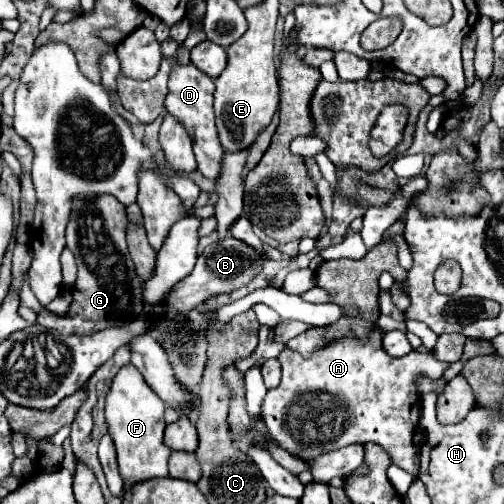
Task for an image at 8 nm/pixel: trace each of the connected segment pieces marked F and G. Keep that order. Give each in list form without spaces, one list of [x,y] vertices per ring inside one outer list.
[[[126,365],[112,381],[112,389],[106,397],[106,421],[108,433],[114,439],[118,453],[118,469],[124,479],[124,485],[136,485],[156,477],[168,477],[168,457],[172,453],[170,447],[164,445],[164,401],[156,397],[156,393],[146,387],[142,375],[136,367]]]
[[[112,195],[94,199],[74,199],[72,217],[66,229],[68,249],[76,255],[78,279],[72,289],[74,301],[66,317],[44,311],[38,301],[30,303],[30,309],[38,311],[38,325],[54,329],[62,335],[92,335],[108,327],[122,327],[134,321],[142,309],[142,283],[136,275],[134,263],[126,245],[126,207],[116,203]]]

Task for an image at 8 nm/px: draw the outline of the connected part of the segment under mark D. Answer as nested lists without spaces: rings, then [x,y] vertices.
[[[166,39],[162,43],[162,53],[166,59],[172,61],[170,81],[168,81],[168,95],[166,95],[166,111],[172,113],[190,133],[194,143],[194,155],[198,161],[198,171],[208,177],[210,181],[216,181],[220,177],[220,159],[224,159],[224,149],[220,147],[216,125],[214,125],[214,79],[204,75],[200,69],[196,69],[194,63],[180,63],[176,57],[178,43],[174,39]]]

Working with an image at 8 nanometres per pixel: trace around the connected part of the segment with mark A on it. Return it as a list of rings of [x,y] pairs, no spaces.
[[[374,325],[368,337],[340,337],[316,349],[308,359],[288,347],[278,355],[282,381],[266,393],[260,409],[260,417],[278,447],[312,461],[338,447],[372,441],[388,451],[394,465],[418,475],[418,447],[412,443],[420,419],[416,379],[424,375],[436,381],[448,363],[434,359],[430,351],[412,351],[398,359],[390,357],[382,347],[382,335],[384,331]]]

